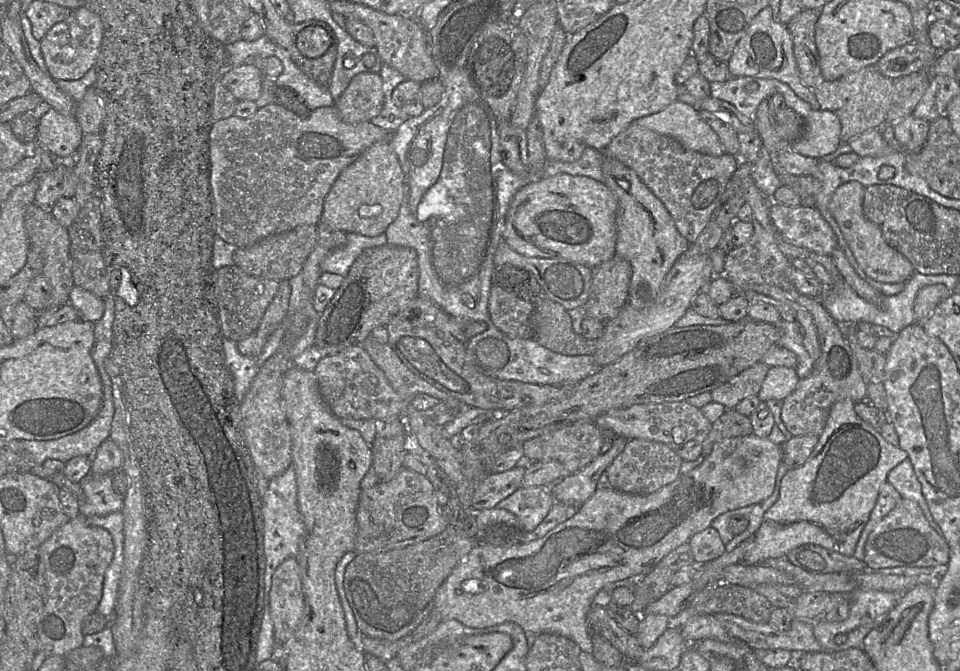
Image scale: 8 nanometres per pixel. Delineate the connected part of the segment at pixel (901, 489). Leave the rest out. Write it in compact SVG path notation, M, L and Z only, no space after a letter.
M906 458L888 473L887 480L904 499L909 499L918 504L929 525L941 536L942 530L933 519L925 497L923 496L921 484L917 479L913 466Z

